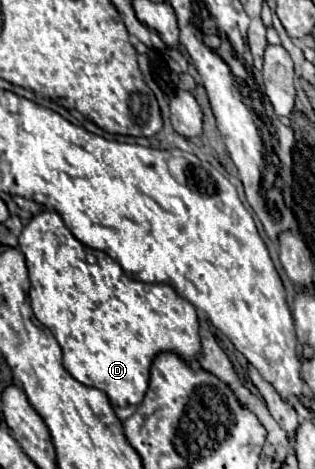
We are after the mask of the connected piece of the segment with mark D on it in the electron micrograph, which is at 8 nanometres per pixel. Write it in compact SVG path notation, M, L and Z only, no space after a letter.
M42 211L22 229L18 247L26 257L30 277L30 299L36 319L46 325L64 353L66 371L80 383L108 393L116 407L138 405L144 399L150 377L150 363L162 351L174 351L186 361L196 361L200 351L196 309L182 299L168 283L142 283L128 277L122 267L104 251L82 245L64 225L56 211Z

